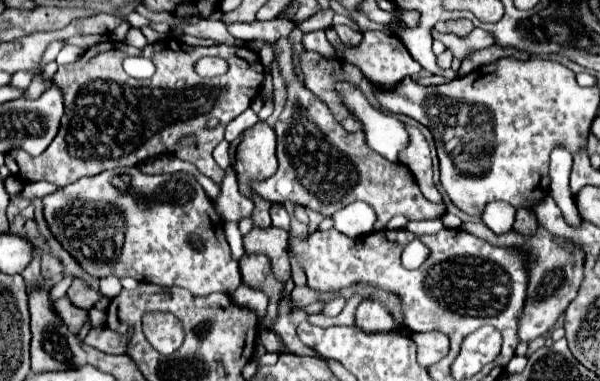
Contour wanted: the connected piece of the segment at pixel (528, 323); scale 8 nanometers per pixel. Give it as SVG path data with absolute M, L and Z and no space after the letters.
M481 220L477 222L463 222L461 224L463 232L469 232L489 244L497 244L503 248L515 248L515 246L529 246L529 258L527 260L527 272L529 272L529 280L527 280L527 298L525 298L525 306L519 318L519 340L521 342L533 342L535 338L543 336L555 322L557 318L565 312L565 308L569 306L569 302L575 298L579 284L583 280L583 252L575 246L569 246L567 242L561 242L559 238L551 236L545 228L537 228L537 232L531 238L523 238L521 234L517 234L515 230L509 230L507 234L493 234Z

